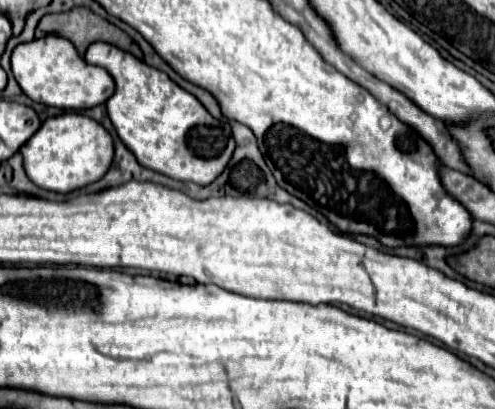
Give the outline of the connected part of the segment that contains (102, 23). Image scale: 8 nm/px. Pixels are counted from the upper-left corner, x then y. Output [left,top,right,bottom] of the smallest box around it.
[37,7,133,55]

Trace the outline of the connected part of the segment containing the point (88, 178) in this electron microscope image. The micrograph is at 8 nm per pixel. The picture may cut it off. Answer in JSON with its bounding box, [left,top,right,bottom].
[21,113,113,193]

